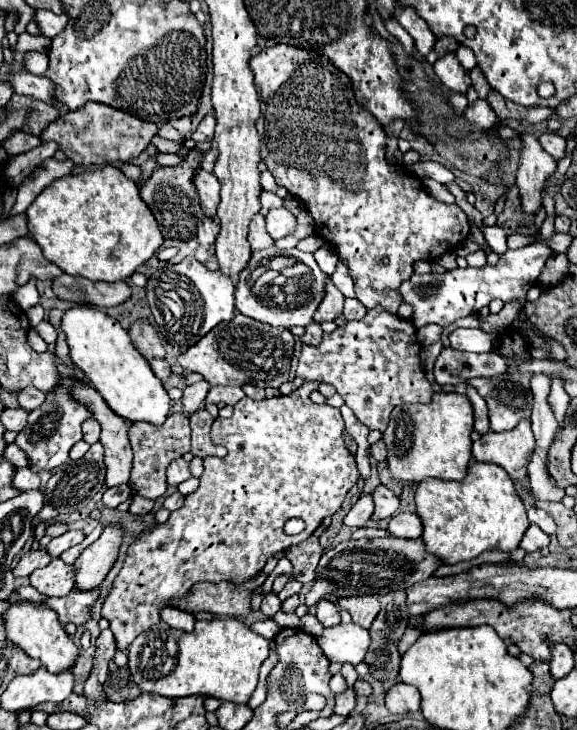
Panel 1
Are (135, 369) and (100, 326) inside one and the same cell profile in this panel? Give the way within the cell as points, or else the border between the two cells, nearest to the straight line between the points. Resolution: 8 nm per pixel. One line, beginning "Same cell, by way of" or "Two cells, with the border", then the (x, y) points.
Same cell, by way of (112, 354)

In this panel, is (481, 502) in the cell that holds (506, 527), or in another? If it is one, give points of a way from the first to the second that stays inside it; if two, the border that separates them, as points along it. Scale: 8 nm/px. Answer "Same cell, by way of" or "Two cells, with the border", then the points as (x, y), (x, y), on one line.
Same cell, by way of (502, 527)

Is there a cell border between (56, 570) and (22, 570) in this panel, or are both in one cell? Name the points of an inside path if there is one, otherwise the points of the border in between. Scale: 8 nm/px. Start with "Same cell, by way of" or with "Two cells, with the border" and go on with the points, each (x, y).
Two cells, with the border (29, 577), (35, 569), (49, 565), (52, 558)

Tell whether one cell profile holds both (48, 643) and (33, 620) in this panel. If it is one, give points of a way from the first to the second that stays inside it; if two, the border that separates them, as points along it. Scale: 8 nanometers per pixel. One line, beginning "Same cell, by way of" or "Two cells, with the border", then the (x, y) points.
Same cell, by way of (40, 632)

